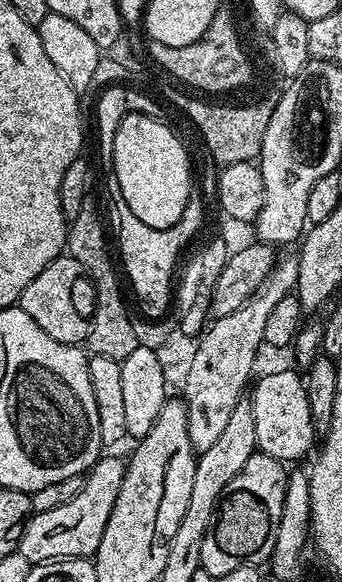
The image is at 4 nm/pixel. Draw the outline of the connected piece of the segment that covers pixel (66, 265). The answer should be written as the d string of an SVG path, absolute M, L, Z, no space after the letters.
M60 256L54 258L33 280L29 280L29 288L21 292L18 306L26 312L41 328L41 332L53 336L53 340L61 340L61 344L78 346L86 343L87 334L91 331L91 324L86 313L79 311L79 306L75 303L75 285L79 282L79 277L84 277L83 265L76 258L70 256Z

